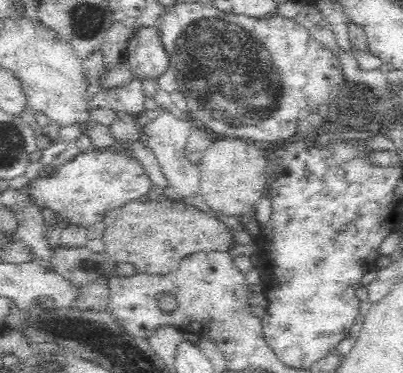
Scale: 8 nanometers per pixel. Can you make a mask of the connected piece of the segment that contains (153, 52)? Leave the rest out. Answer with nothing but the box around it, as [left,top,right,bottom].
[126,28,170,82]

